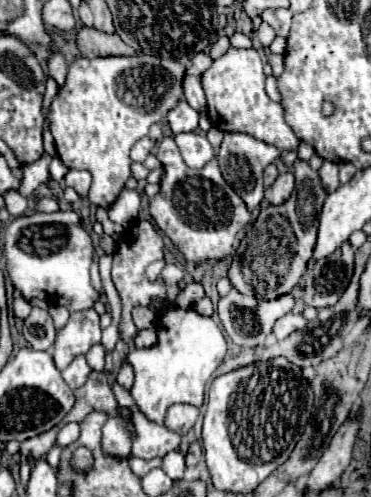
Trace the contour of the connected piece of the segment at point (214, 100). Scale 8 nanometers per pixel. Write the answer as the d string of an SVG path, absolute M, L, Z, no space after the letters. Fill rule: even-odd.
M230 48L224 56L204 72L202 86L208 98L208 116L212 126L222 132L244 132L258 140L276 144L280 150L292 150L300 144L298 136L284 122L284 114L278 102L272 102L264 90L264 62L260 54L252 50Z

